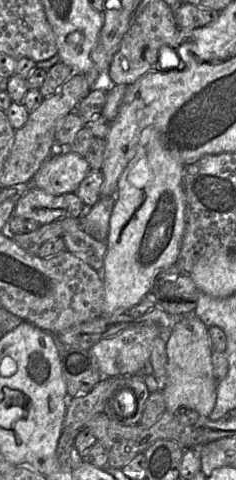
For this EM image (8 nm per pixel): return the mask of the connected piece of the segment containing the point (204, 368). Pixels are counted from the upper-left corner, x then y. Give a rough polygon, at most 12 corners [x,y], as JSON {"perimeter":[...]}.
{"perimeter":[[181,315],[166,341],[166,410],[209,416],[218,382],[207,327]]}

